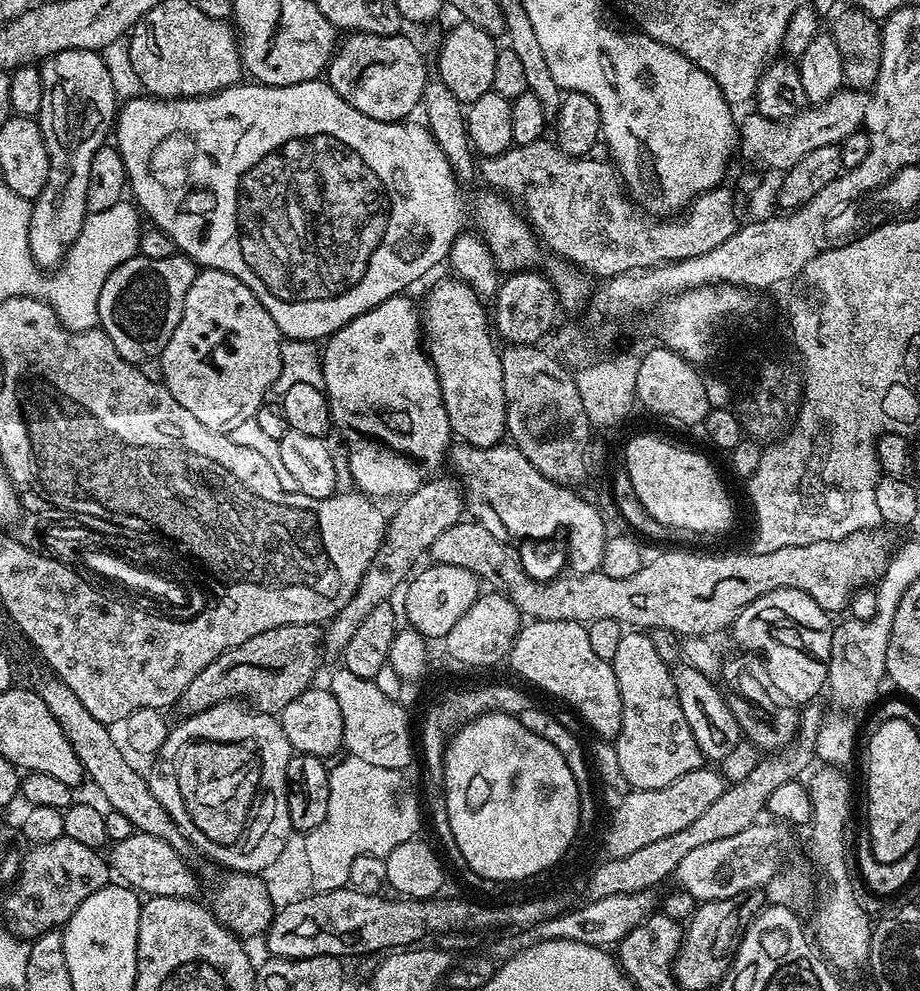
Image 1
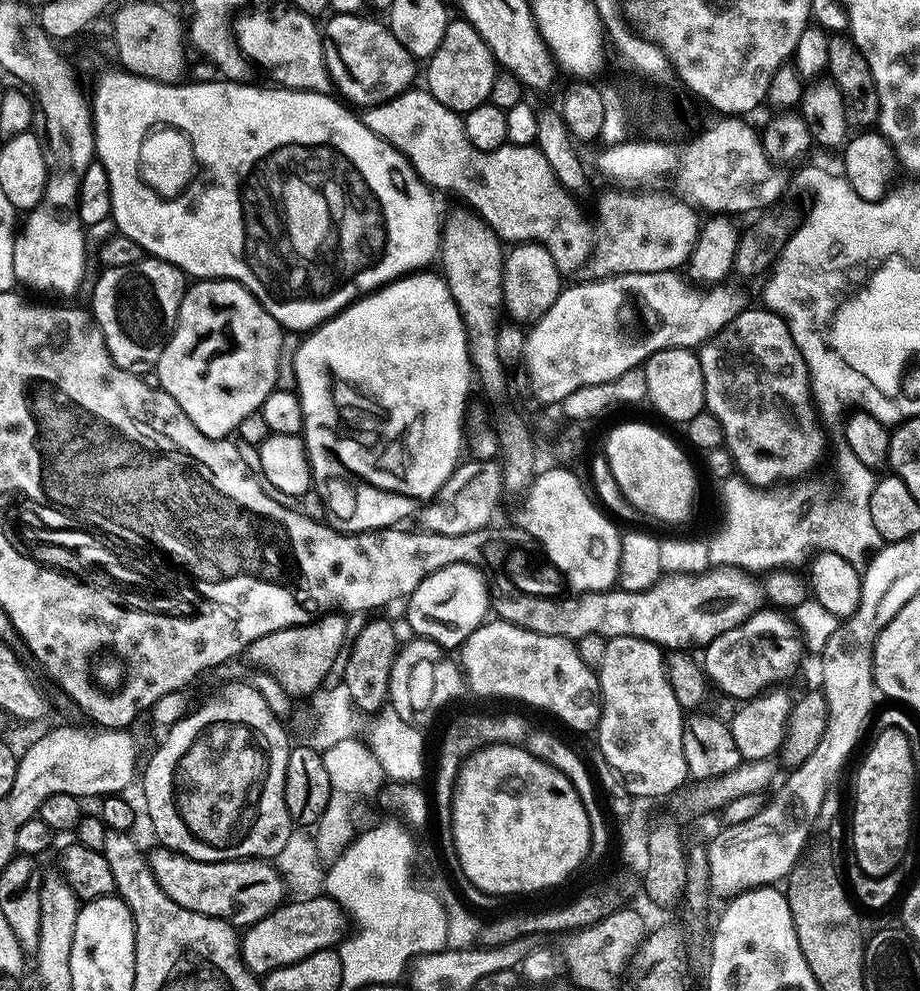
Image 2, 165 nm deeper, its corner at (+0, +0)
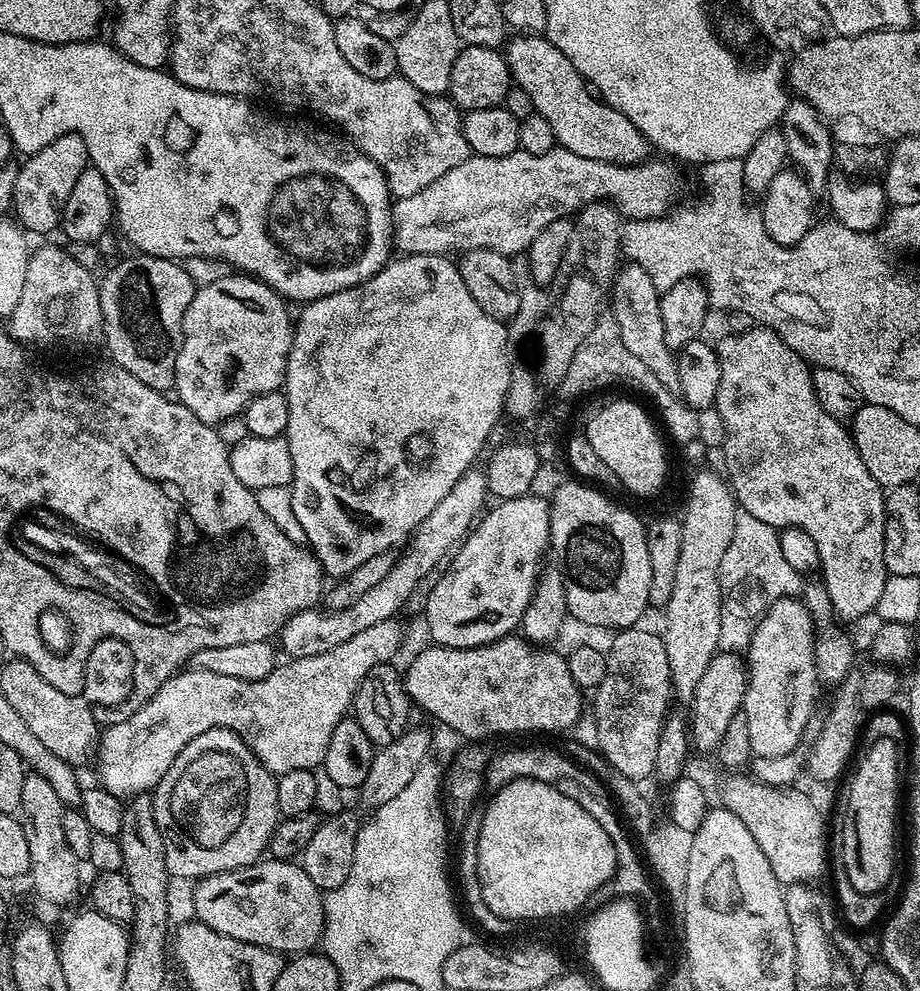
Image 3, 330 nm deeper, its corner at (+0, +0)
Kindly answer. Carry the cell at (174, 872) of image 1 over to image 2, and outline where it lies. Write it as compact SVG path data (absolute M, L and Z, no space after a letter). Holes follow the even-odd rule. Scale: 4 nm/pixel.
M171 852L167 857L160 857L160 865L152 869L153 874L156 875L156 880L162 886L162 890L171 898L174 902L178 902L178 906L186 906L186 910L194 910L198 914L206 914L207 916L213 916L219 920L227 920L229 924L233 926L251 926L257 924L262 918L266 918L271 912L277 911L285 903L286 897L284 897L284 884L286 888L286 880L282 875L279 868L275 863L269 862L264 858L253 858L251 860L219 860L218 862L202 862L201 860L191 860L185 856L179 856L176 852Z

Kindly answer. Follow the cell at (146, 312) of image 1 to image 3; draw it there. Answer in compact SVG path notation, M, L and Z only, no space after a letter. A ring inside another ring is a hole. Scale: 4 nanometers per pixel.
M132 254L129 260L114 265L98 284L102 340L108 343L108 352L112 355L108 356L118 366L130 370L138 382L146 382L151 388L168 390L176 383L176 355L184 334L184 315L198 287L184 268L187 267L183 263L164 260L161 256Z

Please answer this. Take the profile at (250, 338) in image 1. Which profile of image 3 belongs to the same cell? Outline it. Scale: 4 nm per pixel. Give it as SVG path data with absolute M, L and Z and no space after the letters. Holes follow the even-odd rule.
M232 274L197 287L184 315L184 334L176 355L175 395L203 424L217 426L243 413L256 396L275 392L284 383L288 352L292 349L293 321L288 321L289 305L262 281L247 274Z

